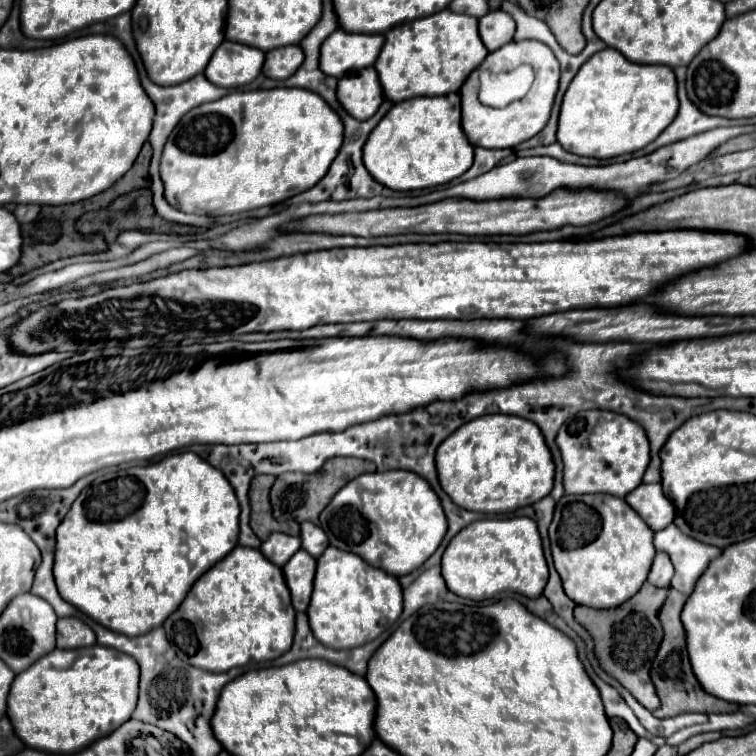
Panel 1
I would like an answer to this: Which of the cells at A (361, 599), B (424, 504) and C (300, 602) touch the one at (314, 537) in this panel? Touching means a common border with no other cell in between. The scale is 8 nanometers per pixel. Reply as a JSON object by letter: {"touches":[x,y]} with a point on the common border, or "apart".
{"A":{"touches":[323,552]},"B":{"touches":[326,534]},"C":{"touches":[308,553]}}

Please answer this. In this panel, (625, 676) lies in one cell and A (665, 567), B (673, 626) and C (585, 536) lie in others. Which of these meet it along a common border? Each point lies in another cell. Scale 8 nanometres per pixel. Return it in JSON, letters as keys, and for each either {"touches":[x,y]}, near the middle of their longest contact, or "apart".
{"A":{"touches":[656,585]},"B":{"touches":[658,651]},"C":{"touches":[612,607]}}

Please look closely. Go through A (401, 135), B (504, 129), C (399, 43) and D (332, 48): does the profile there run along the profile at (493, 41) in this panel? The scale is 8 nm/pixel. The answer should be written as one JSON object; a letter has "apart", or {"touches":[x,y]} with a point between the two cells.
{"A":"apart","B":{"touches":[501,46]},"C":{"touches":[480,37]},"D":"apart"}

